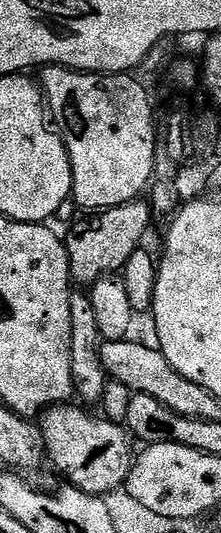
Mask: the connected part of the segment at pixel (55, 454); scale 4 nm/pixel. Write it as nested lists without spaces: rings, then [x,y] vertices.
[[[72,406],[50,407],[39,416],[38,430],[44,440],[47,462],[53,463],[68,478],[65,480],[79,491],[101,497],[119,492],[125,486],[134,462],[129,432],[121,424],[103,417],[95,419],[82,408]]]

